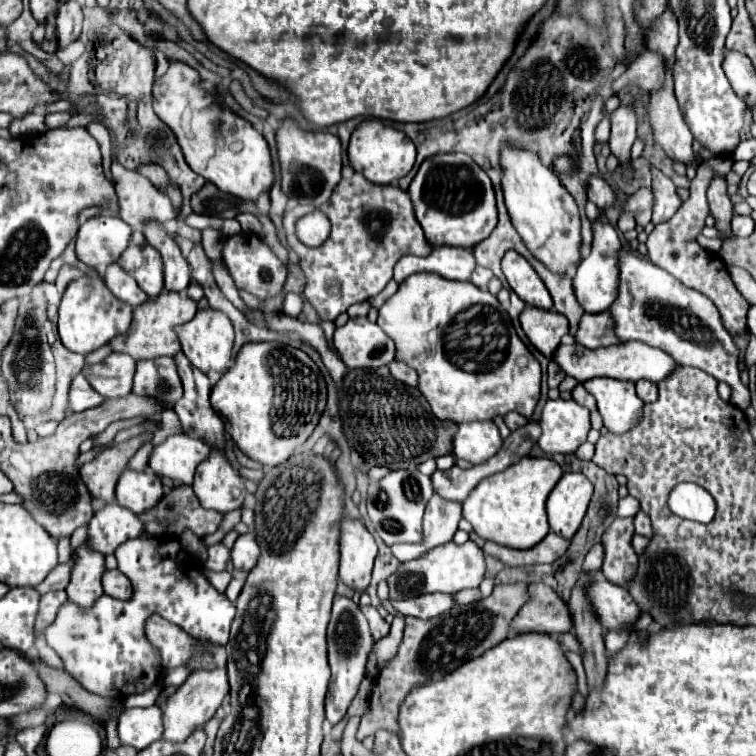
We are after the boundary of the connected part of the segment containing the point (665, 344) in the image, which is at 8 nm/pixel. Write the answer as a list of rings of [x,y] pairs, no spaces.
[[[620,250],[620,292],[618,300],[610,306],[610,312],[616,322],[616,336],[622,342],[642,340],[644,344],[662,348],[682,364],[702,368],[716,380],[732,386],[732,404],[742,410],[748,408],[750,392],[738,378],[740,350],[734,344],[734,338],[726,332],[720,312],[712,300],[692,288],[686,288],[672,274],[648,260]]]

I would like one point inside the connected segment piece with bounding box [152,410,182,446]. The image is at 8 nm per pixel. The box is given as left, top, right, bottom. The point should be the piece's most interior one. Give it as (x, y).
(169, 424)

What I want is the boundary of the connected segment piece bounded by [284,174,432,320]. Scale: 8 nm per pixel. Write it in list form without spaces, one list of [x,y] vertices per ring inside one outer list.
[[[354,174],[350,180],[342,178],[330,200],[318,210],[322,210],[332,224],[324,244],[310,248],[296,236],[296,222],[314,212],[312,206],[296,204],[288,208],[284,212],[284,232],[288,246],[298,254],[306,274],[304,298],[318,312],[320,320],[336,320],[336,316],[346,312],[352,304],[380,294],[392,280],[394,264],[408,252],[424,252],[424,256],[432,252],[432,246],[414,216],[410,196],[400,186],[372,184],[362,174]]]

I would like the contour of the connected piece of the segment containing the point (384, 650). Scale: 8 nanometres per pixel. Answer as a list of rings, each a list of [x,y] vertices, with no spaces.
[[[396,616],[390,626],[390,634],[375,642],[368,657],[366,675],[369,678],[374,680],[375,676],[384,668],[384,664],[388,664],[396,656],[396,652],[398,652],[396,648],[402,642],[402,632],[404,632],[404,616]]]

